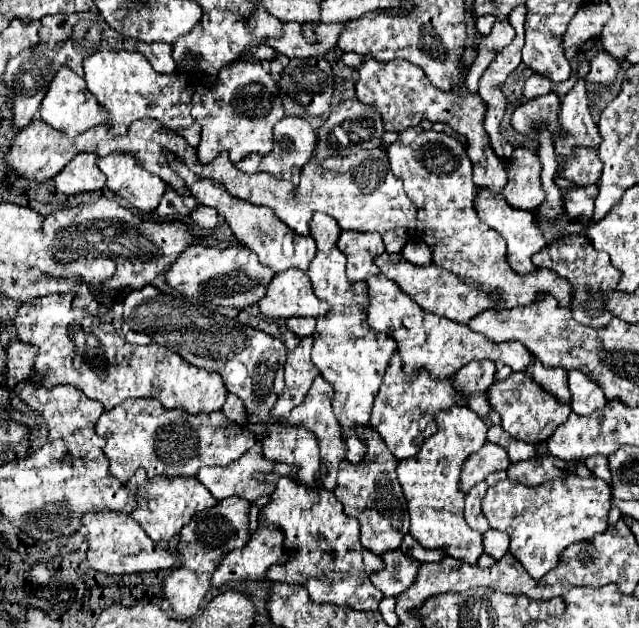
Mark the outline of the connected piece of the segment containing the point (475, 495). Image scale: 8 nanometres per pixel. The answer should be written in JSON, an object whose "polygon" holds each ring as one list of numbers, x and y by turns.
{"polygon":[[481,481,465,495,465,521,471,529,481,531,481,533,485,533,489,529,489,523,487,523,483,511,481,511,481,501,487,493,487,487,489,485,485,481]]}

